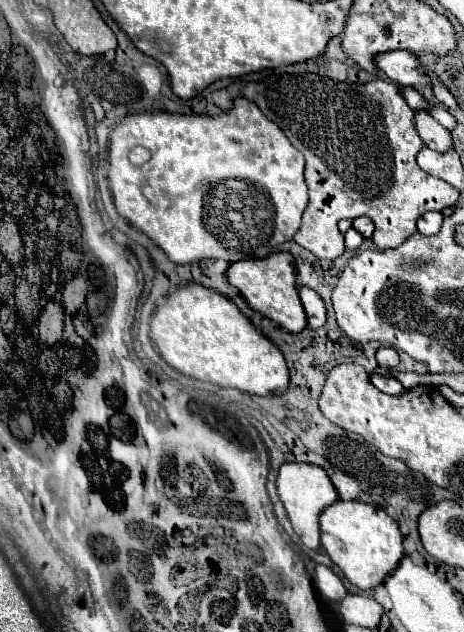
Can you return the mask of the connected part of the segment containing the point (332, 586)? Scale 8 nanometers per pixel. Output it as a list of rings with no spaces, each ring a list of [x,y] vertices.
[[[317,565],[315,567],[313,583],[315,583],[319,595],[323,595],[325,599],[341,601],[347,595],[347,589],[345,589],[343,581],[329,567],[325,567],[325,565]]]

